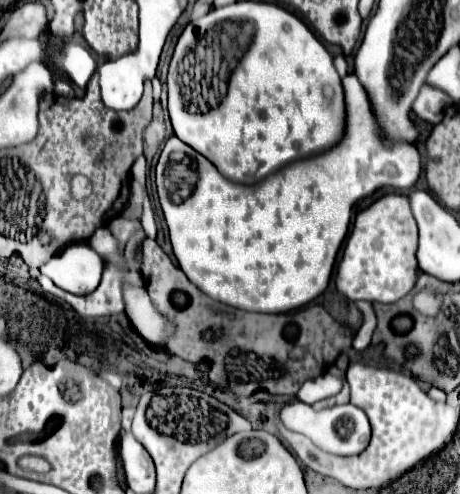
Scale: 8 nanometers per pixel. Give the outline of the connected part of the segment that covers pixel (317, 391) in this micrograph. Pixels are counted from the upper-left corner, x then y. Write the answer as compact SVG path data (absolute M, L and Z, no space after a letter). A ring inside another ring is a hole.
M325 373L321 377L315 377L315 379L307 379L301 389L297 391L297 399L303 401L303 403L317 403L321 399L327 399L327 397L333 397L341 391L341 379Z

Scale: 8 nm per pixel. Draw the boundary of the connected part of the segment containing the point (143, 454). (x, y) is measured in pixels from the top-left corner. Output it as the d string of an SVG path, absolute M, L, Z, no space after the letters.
M133 435L119 437L119 457L125 473L155 473L153 459Z

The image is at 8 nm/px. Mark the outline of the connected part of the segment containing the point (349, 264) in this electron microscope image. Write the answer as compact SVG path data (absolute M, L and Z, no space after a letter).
M389 193L377 199L371 207L357 213L353 231L343 249L343 257L337 267L337 289L353 299L395 303L405 297L417 281L417 223L409 209L409 199L399 193Z

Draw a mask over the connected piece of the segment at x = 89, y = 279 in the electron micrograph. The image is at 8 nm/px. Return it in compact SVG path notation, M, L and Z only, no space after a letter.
M87 243L67 245L41 267L41 273L57 287L75 295L91 293L101 281L101 271L103 263L99 253Z

